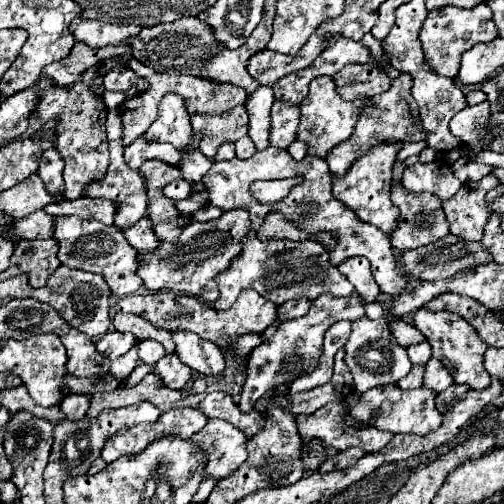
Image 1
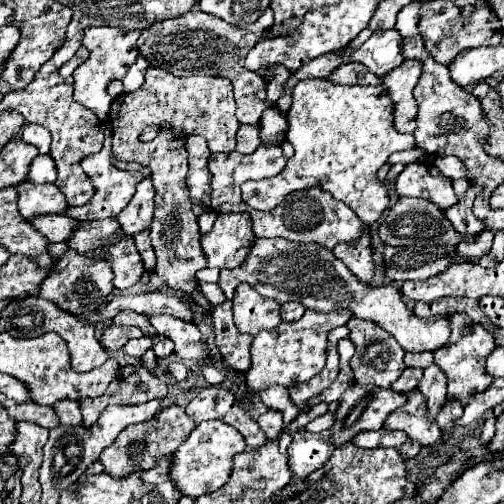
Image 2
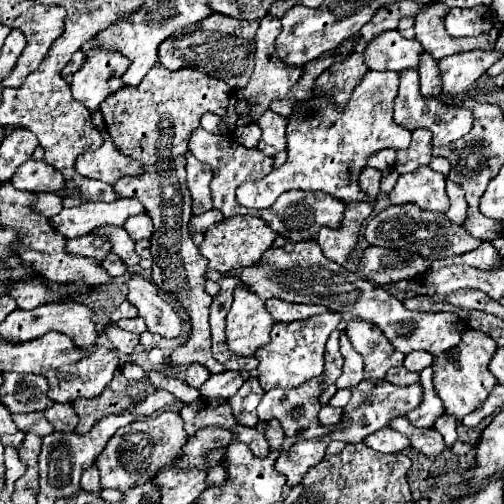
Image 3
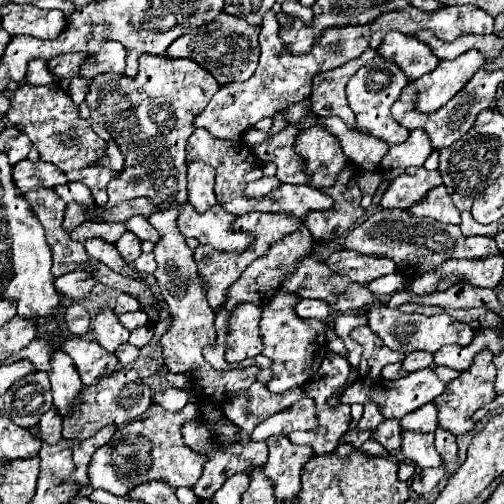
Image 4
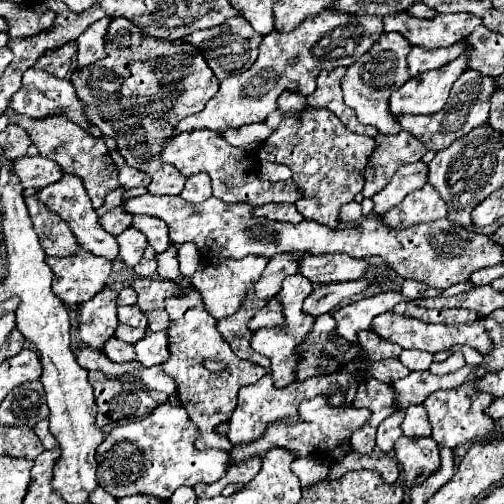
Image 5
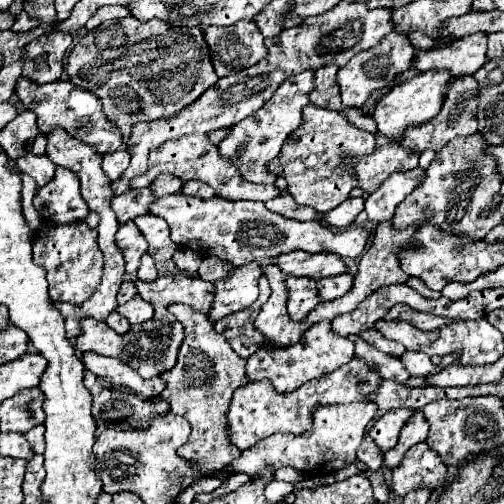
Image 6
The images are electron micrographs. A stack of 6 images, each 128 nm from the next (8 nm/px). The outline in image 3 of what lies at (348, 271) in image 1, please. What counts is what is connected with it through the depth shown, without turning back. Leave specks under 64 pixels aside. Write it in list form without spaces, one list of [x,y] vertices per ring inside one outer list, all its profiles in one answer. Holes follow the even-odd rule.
[[[348,204],[346,206],[346,216],[344,216],[344,224],[340,230],[330,230],[330,228],[322,228],[316,242],[320,244],[320,248],[324,250],[324,254],[338,262],[338,264],[346,264],[352,250],[358,244],[358,236],[362,232],[362,224],[364,220],[370,216],[372,206],[370,204]]]

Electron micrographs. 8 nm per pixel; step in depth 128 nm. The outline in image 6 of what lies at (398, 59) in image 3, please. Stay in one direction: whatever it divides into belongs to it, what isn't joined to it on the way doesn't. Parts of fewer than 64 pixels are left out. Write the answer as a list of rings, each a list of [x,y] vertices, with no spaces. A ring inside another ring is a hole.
[[[472,34],[454,40],[448,46],[436,50],[416,50],[414,68],[418,72],[448,68],[452,76],[474,74],[486,62],[486,34]]]

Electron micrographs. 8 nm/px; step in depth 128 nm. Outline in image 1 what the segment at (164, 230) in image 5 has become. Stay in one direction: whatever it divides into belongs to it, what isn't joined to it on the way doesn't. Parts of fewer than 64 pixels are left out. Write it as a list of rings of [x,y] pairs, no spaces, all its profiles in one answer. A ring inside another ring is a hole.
[[[110,110],[108,112],[108,142],[110,142],[110,166],[108,172],[102,180],[94,180],[84,188],[84,196],[88,198],[106,198],[116,202],[116,214],[114,214],[114,224],[118,228],[136,224],[140,218],[146,216],[146,208],[148,208],[148,198],[144,196],[144,180],[140,176],[140,172],[130,170],[124,164],[124,144],[122,144],[122,118],[120,118],[120,110]]]

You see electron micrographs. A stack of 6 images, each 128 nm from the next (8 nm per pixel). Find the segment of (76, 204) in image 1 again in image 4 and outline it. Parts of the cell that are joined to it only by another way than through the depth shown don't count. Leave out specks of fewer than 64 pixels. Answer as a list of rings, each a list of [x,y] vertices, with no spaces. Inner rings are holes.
[[[110,140],[110,142],[108,142],[108,148],[106,148],[106,156],[104,156],[102,160],[96,160],[96,162],[98,162],[100,166],[106,166],[106,168],[114,170],[114,172],[120,172],[122,166],[124,166],[124,156],[122,156],[122,152],[118,150],[116,142]]]

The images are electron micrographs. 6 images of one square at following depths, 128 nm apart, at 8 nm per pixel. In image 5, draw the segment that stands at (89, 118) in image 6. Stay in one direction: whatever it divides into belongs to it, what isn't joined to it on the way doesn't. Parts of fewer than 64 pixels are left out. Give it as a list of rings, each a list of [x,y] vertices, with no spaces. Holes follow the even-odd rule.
[[[28,68],[24,72],[24,78],[22,78],[22,88],[12,96],[10,104],[8,104],[16,114],[28,114],[28,116],[52,116],[56,112],[64,112],[64,116],[68,116],[72,122],[76,124],[82,124],[82,128],[86,130],[88,128],[88,120],[84,116],[84,106],[80,104],[74,88],[72,88],[72,82],[66,80],[66,78],[56,78],[56,76],[50,76],[48,72],[44,70],[36,70],[36,68]]]

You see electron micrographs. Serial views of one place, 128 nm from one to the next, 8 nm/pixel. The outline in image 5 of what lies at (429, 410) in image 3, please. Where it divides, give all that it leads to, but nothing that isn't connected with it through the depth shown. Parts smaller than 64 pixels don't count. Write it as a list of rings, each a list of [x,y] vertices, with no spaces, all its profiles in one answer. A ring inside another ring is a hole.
[[[412,406],[406,410],[406,418],[402,422],[402,430],[406,436],[430,436],[430,420],[424,406]]]

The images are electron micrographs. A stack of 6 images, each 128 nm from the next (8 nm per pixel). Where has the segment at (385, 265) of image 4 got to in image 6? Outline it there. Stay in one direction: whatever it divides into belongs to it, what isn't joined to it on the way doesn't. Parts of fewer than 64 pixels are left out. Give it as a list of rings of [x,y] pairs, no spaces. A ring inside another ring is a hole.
[[[292,252],[292,254],[284,254],[278,256],[274,260],[274,264],[284,270],[286,274],[292,276],[308,276],[314,280],[320,278],[330,278],[330,276],[338,276],[348,272],[348,266],[344,264],[344,260],[336,254],[308,254],[308,252]]]

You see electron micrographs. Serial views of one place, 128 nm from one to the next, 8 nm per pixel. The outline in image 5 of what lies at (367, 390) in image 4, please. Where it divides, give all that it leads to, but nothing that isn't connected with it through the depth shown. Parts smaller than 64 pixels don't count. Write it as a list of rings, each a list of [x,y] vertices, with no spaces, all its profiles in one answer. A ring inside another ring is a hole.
[[[464,366],[458,372],[444,374],[444,376],[436,376],[430,370],[410,372],[406,378],[396,380],[392,384],[396,392],[394,402],[400,410],[406,410],[408,406],[414,406],[414,404],[422,404],[436,390],[450,390],[450,388],[460,386],[468,378],[470,372],[474,372],[474,368],[470,366]]]

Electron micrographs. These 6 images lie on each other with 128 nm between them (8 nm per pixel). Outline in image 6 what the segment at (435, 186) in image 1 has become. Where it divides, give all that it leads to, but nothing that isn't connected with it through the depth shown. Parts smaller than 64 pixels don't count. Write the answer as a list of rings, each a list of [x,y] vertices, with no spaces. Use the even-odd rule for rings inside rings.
[[[414,168],[408,172],[396,172],[390,178],[386,178],[384,184],[376,192],[372,192],[364,202],[368,220],[372,222],[392,220],[394,210],[398,208],[400,200],[404,200],[422,180],[424,180],[422,168]]]

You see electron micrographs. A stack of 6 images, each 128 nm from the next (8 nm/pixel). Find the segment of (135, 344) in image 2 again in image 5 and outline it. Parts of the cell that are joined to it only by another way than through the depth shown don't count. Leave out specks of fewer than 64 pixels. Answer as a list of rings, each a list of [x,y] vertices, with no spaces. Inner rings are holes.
[[[104,288],[92,300],[78,304],[78,320],[80,320],[80,328],[78,328],[80,338],[88,346],[102,350],[118,328],[116,292]]]

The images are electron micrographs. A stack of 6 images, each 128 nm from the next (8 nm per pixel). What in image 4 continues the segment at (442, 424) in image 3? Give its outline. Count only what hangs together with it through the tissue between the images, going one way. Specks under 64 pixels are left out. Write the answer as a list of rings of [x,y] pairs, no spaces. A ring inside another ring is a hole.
[[[436,428],[436,450],[440,452],[444,466],[446,466],[446,474],[452,476],[458,468],[458,460],[456,460],[456,436],[444,428]]]

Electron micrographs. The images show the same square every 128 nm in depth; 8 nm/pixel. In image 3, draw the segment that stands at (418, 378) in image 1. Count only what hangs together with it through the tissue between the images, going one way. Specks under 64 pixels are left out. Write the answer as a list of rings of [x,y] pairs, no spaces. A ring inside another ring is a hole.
[[[398,366],[398,368],[392,368],[392,372],[388,372],[386,380],[392,384],[398,384],[398,386],[400,384],[414,384],[414,382],[418,382],[418,374],[406,370],[404,366]]]

